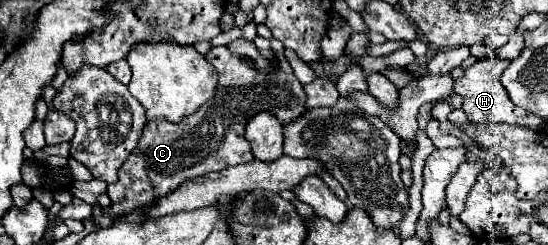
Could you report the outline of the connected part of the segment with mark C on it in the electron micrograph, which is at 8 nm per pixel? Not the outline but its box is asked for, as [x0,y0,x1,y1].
[103,46,305,218]

